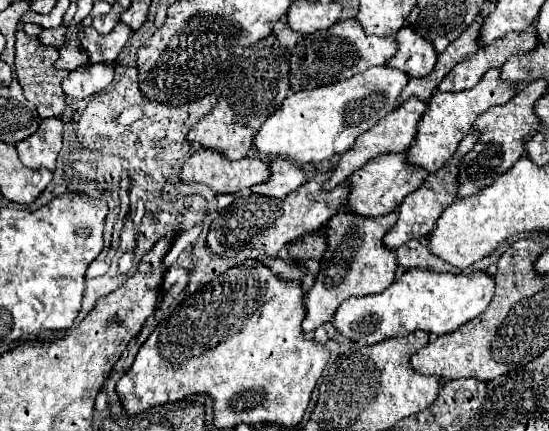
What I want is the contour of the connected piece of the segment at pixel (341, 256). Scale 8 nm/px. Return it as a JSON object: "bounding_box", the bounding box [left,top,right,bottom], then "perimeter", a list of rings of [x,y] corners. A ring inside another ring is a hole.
{"bounding_box":[302,209,398,333],"perimeter":[[[340,209],[338,215],[334,215],[324,225],[326,253],[320,261],[320,273],[316,275],[316,281],[308,291],[306,319],[302,323],[304,333],[312,333],[318,325],[328,323],[344,299],[374,295],[378,291],[384,291],[396,279],[396,251],[384,247],[382,243],[382,237],[396,221],[398,211],[392,211],[384,217],[364,217]]]}

